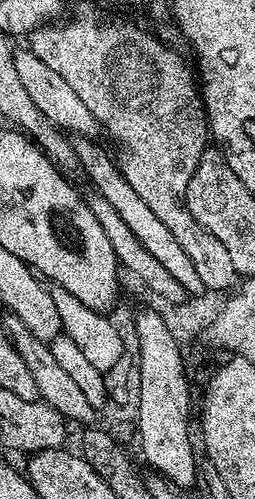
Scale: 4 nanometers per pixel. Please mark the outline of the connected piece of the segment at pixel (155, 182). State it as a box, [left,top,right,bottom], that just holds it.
[30,21,238,292]

